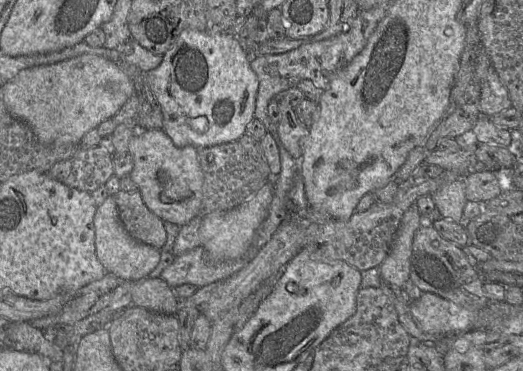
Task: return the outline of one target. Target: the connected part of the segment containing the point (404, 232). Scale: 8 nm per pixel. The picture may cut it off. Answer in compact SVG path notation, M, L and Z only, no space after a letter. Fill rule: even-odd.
M414 203L402 217L391 249L379 266L384 281L403 287L409 279L413 240L421 226L422 215Z

